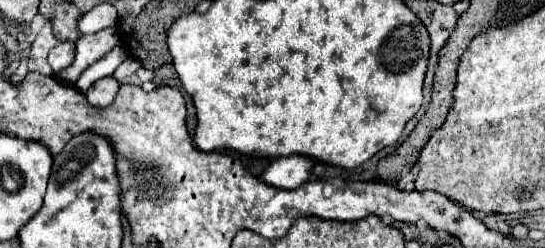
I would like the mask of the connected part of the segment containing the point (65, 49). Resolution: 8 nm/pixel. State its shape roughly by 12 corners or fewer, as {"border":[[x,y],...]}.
{"border":[[60,43],[48,56],[54,73],[74,61],[75,44]]}

